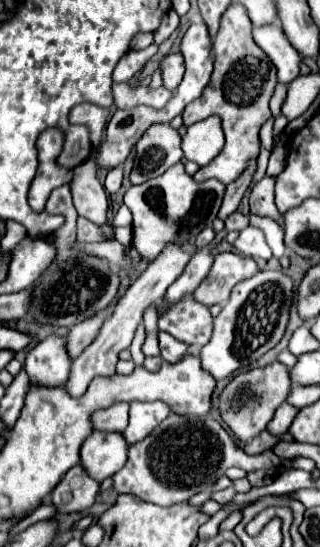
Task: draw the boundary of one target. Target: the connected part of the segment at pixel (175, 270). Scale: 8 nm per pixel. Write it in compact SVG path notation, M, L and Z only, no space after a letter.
M168 244L168 248L152 262L148 264L148 268L142 272L142 276L126 290L126 294L118 300L112 316L104 322L100 334L96 336L96 340L74 360L72 364L72 372L70 372L70 378L66 380L66 390L70 392L70 396L82 396L88 388L88 382L94 378L94 376L108 376L108 372L116 372L116 362L118 362L118 352L128 348L132 338L134 338L134 332L136 332L136 326L140 324L142 320L142 314L146 310L146 306L150 304L158 304L168 286L182 274L184 266L188 264L192 254L186 252L184 246L176 246L176 244Z

